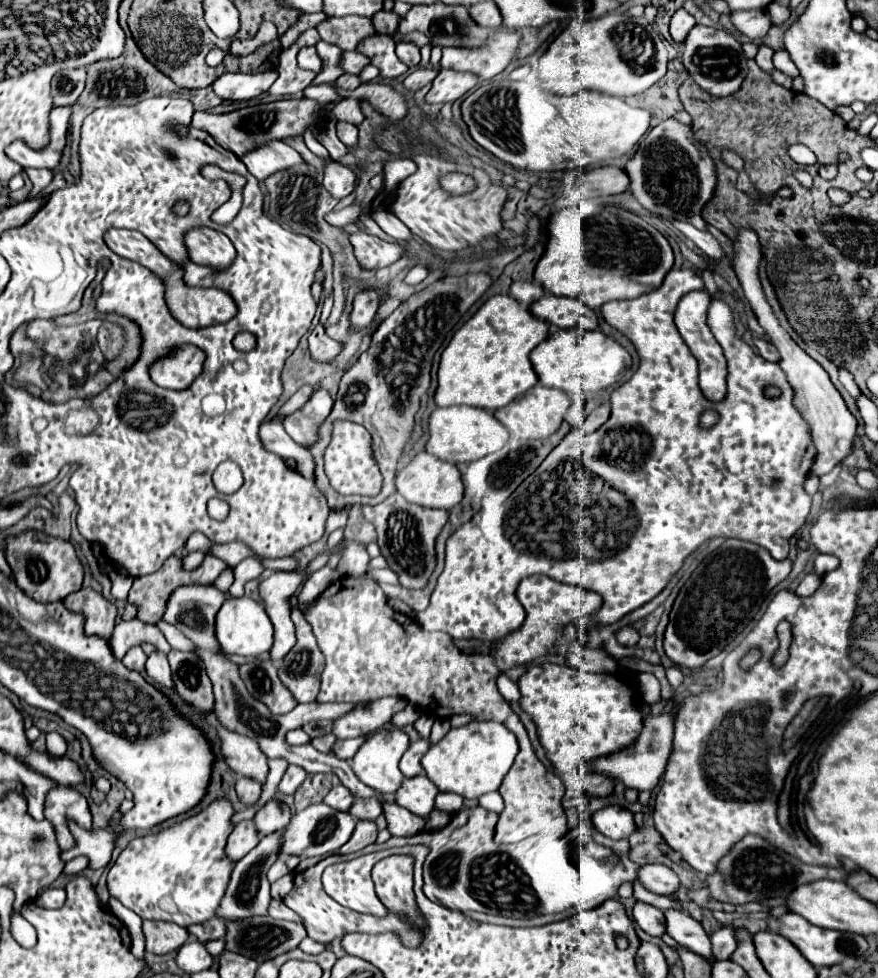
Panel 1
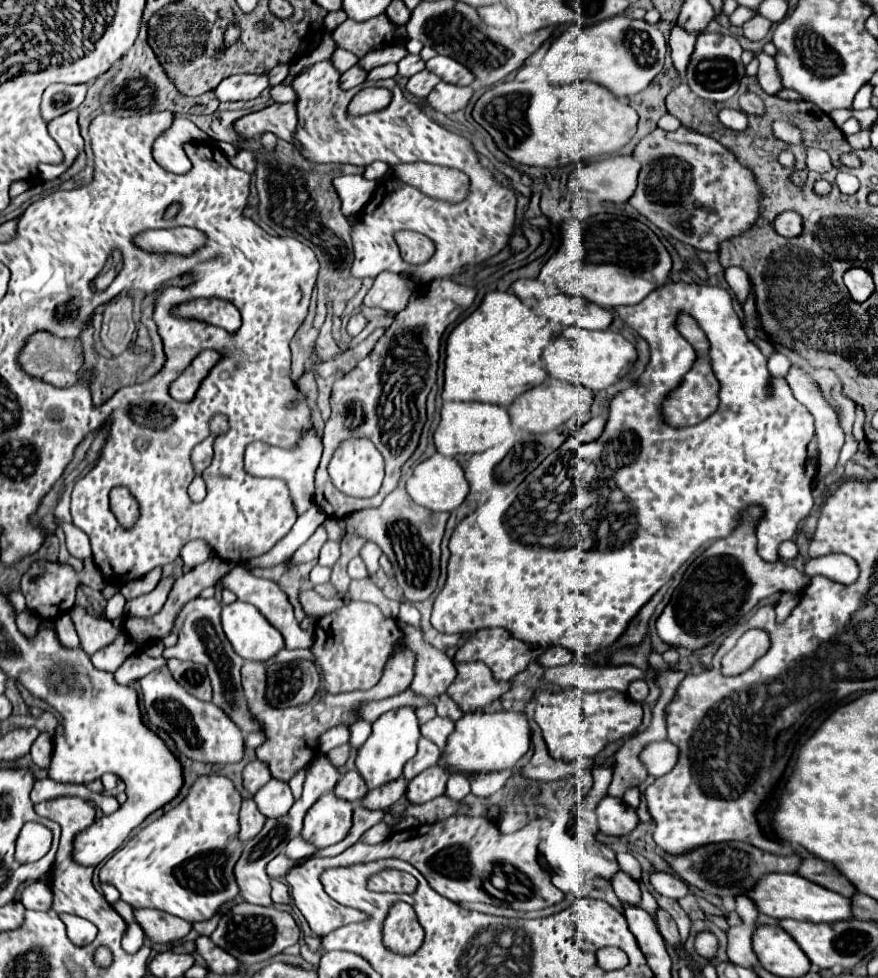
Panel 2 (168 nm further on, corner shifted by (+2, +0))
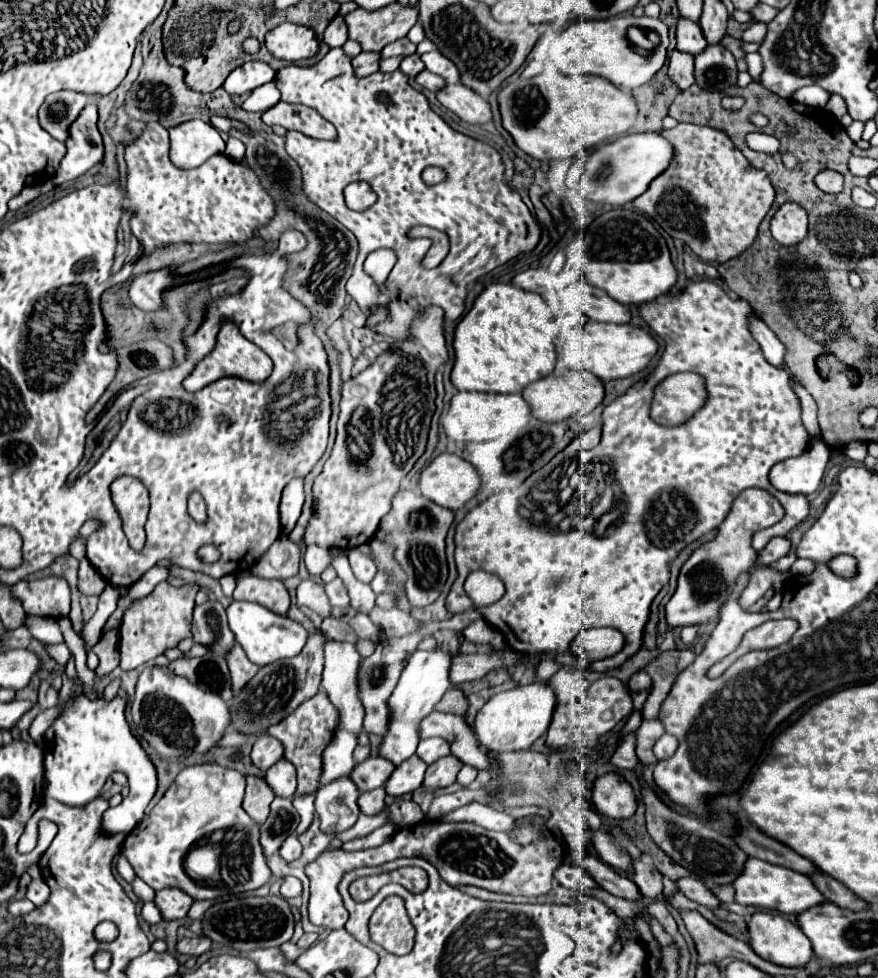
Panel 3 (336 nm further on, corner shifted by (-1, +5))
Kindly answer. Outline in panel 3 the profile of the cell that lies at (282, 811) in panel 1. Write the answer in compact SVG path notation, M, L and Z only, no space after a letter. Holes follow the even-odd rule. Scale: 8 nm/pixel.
M284 757L266 771L264 779L278 797L292 797L296 791L296 769Z

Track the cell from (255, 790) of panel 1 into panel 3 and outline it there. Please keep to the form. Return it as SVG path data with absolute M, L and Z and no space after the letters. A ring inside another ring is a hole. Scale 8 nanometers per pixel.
M262 735L256 739L252 749L252 761L256 767L266 771L270 765L274 765L284 753L284 747L280 747L278 739L272 739L270 735Z

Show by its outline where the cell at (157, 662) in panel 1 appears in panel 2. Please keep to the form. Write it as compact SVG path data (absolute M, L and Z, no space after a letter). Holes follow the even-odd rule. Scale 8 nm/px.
M167 666L149 672L139 682L141 682L141 710L145 722L155 730L163 728L165 732L169 732L177 744L179 754L211 764L235 764L243 760L245 740L241 730L213 702L201 702L195 696L187 694L173 680L173 676L169 676Z

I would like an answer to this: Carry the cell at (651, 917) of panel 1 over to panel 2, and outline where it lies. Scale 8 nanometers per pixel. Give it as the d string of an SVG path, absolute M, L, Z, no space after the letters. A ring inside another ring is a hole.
M619 872L615 874L615 878L611 880L613 884L613 890L617 894L617 898L625 904L633 904L633 906L639 906L641 904L641 888L637 882L631 880L629 874L625 872Z

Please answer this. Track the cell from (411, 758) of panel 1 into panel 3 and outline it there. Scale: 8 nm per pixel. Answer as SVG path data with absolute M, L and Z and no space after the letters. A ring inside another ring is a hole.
M430 737L430 739L422 739L418 743L418 751L416 755L420 755L420 759L424 759L428 765L434 763L440 757L446 757L450 753L448 741L444 741L442 737Z

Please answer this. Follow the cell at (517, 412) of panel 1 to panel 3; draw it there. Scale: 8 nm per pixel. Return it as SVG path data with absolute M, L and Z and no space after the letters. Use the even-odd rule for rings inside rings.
M560 369L560 371L546 375L544 379L538 379L536 383L530 383L522 391L522 397L530 403L534 419L540 419L544 423L556 423L556 421L564 421L572 417L574 413L586 415L594 411L604 399L604 383L590 371Z

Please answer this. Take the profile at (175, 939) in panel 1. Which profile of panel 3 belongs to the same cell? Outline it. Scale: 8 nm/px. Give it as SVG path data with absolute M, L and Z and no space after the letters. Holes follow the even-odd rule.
M172 887L172 889L164 889L164 891L156 891L156 897L154 897L156 905L160 907L162 915L166 921L170 919L182 919L188 915L194 899L184 895L184 891Z

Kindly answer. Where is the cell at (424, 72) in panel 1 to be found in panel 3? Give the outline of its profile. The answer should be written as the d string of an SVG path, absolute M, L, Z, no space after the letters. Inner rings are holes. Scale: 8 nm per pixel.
M426 69L416 77L416 83L418 83L420 87L428 89L428 91L434 91L434 93L438 93L442 87L446 87L446 81L444 81L440 75L434 75L434 73L426 71Z

